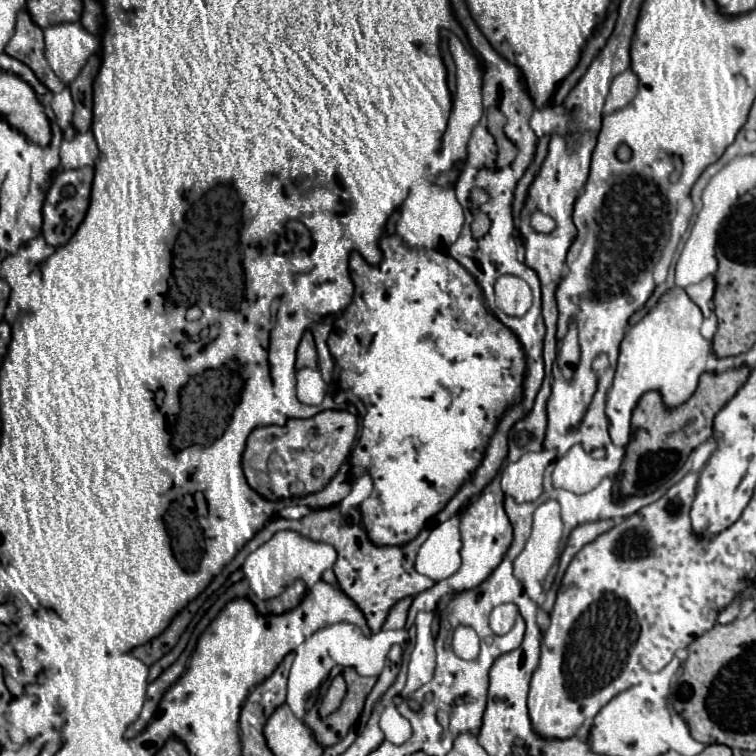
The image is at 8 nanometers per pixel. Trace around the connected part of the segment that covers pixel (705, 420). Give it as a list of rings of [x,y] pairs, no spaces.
[[[739,365],[721,373],[703,373],[697,391],[681,405],[669,409],[663,405],[659,391],[649,391],[641,397],[633,411],[633,431],[627,445],[625,461],[617,475],[617,487],[621,497],[651,493],[665,481],[669,481],[689,459],[691,451],[713,437],[713,419],[723,409],[723,405],[737,393],[737,389],[749,377],[751,367]]]

